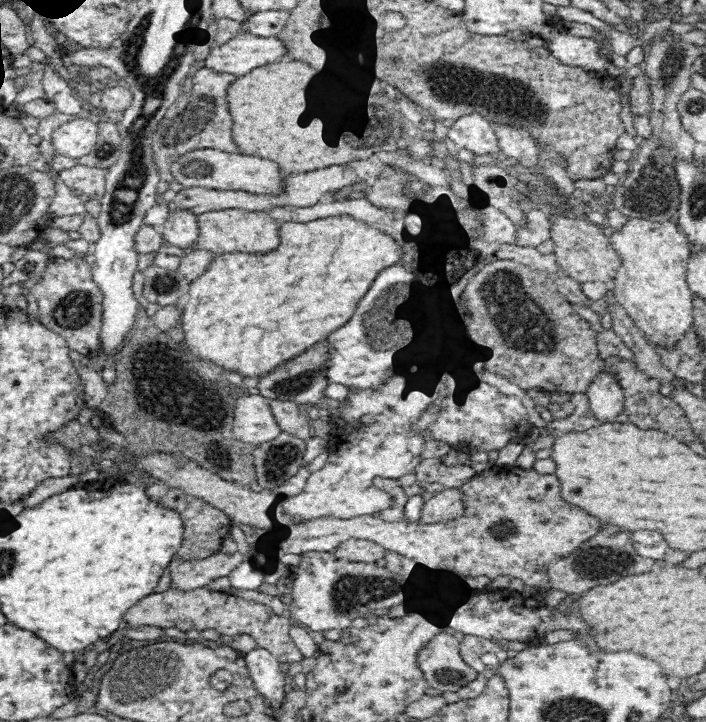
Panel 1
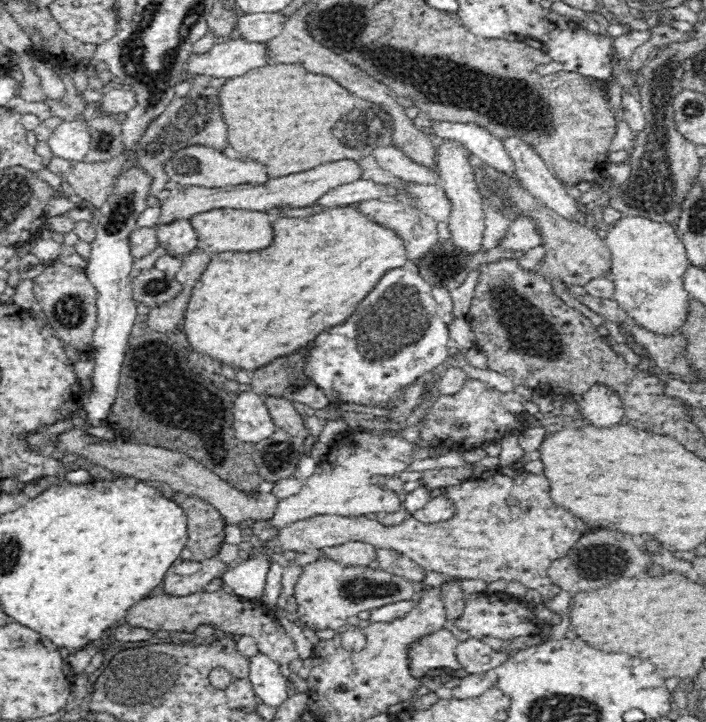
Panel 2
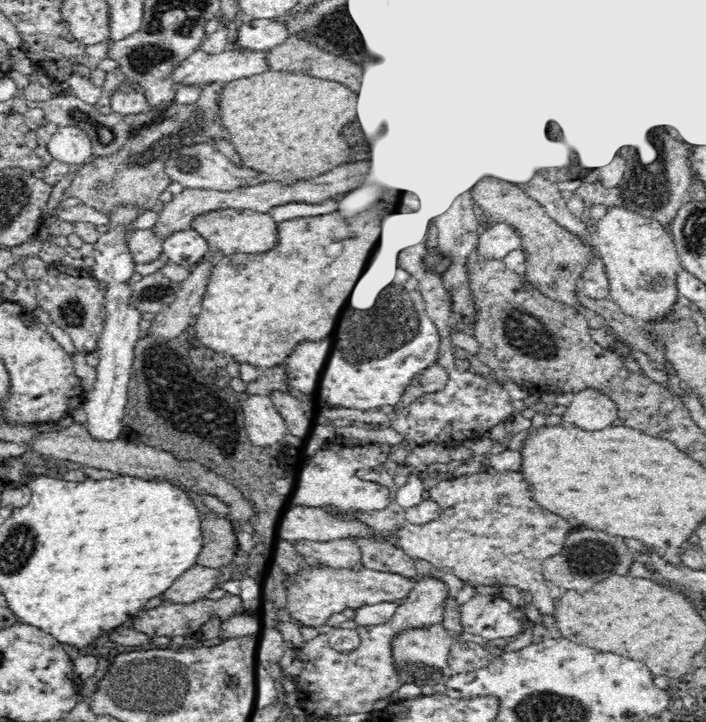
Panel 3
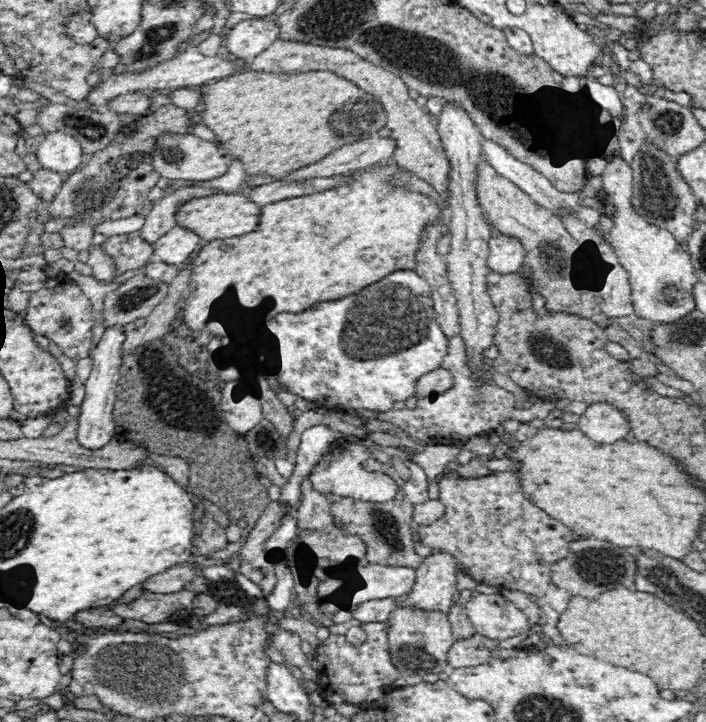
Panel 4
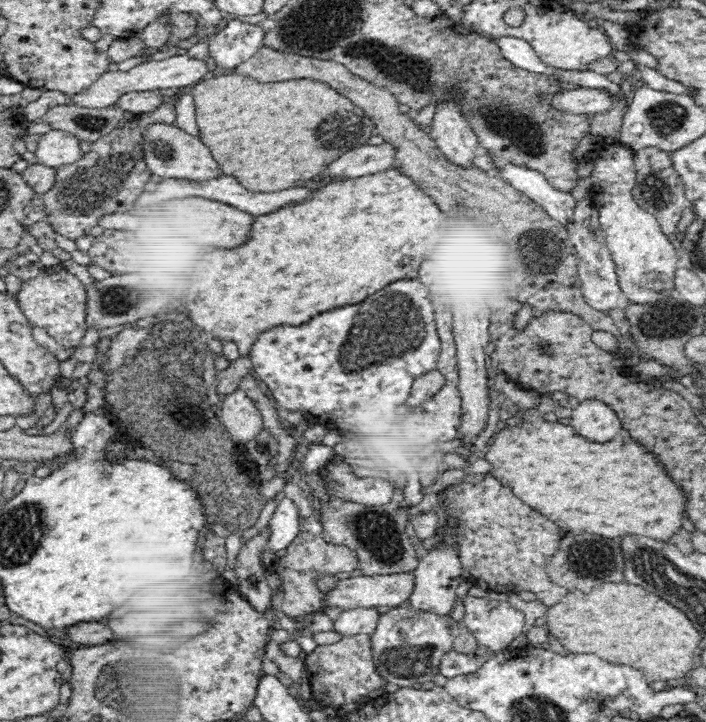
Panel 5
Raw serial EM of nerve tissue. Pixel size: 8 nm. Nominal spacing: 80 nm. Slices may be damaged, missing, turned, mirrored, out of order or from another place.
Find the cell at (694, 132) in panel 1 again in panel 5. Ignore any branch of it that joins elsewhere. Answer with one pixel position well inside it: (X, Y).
(667, 120)

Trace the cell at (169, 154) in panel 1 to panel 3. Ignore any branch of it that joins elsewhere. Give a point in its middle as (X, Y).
(138, 175)

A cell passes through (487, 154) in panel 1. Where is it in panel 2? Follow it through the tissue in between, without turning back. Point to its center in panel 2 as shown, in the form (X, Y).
(475, 138)

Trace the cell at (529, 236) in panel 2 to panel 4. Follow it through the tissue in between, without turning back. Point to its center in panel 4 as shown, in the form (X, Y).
(506, 254)

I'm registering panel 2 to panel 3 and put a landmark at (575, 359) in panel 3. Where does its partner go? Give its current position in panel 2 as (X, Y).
(582, 361)

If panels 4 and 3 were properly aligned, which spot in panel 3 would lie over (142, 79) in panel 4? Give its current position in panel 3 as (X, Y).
(148, 80)

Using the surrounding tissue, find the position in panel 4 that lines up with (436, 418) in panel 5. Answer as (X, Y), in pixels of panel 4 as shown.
(438, 415)

